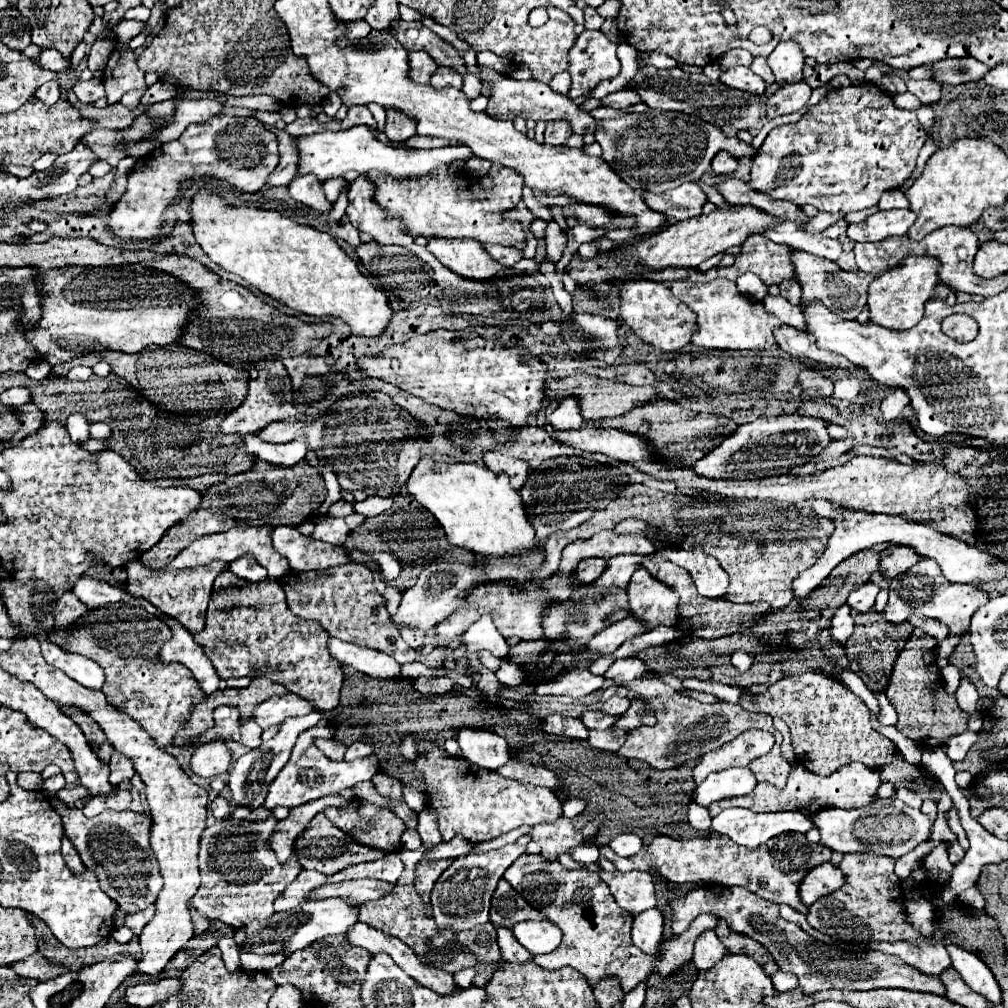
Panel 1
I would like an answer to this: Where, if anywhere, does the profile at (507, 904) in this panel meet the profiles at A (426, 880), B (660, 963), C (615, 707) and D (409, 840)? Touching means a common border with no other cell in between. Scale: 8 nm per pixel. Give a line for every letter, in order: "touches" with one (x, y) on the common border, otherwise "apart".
A: apart
B: touches (524, 897)
C: apart
D: apart

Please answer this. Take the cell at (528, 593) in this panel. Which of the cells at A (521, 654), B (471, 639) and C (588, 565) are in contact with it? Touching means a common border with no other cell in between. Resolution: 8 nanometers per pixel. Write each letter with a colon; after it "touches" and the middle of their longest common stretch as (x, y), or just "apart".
A: touches (528, 640)
B: touches (492, 622)
C: touches (574, 580)

